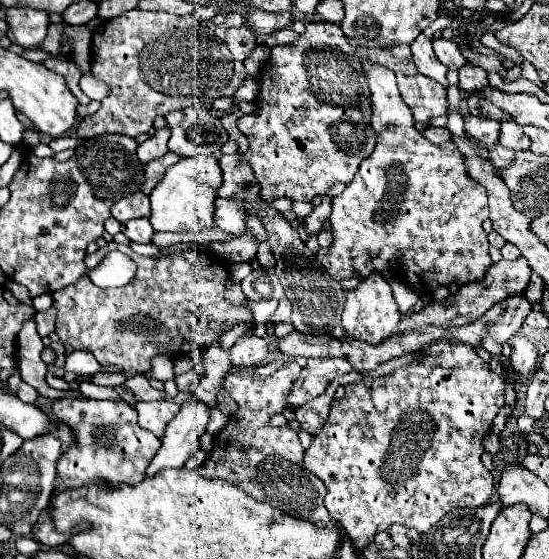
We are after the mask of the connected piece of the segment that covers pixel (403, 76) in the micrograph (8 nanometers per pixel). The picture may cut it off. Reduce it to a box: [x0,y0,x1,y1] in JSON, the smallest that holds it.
[238,24,446,202]

